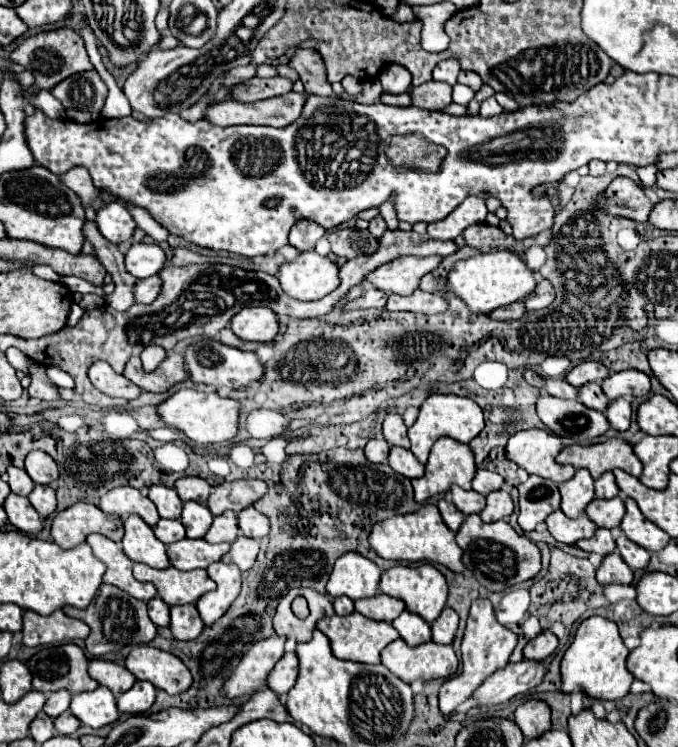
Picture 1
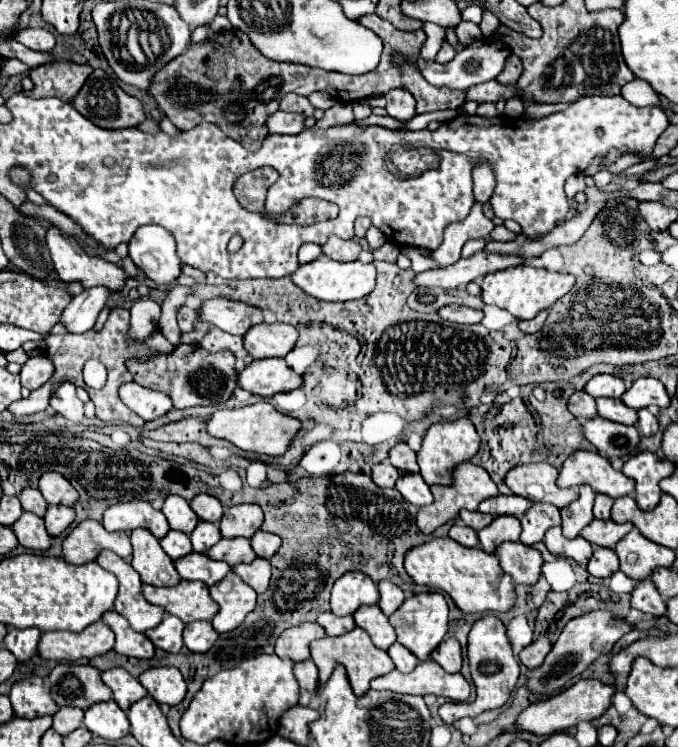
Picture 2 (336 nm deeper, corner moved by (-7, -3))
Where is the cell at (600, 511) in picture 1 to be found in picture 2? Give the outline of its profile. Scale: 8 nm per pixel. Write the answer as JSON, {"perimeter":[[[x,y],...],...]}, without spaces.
{"perimeter":[[[593,519],[593,521],[581,531],[581,537],[585,537],[591,545],[613,549],[613,547],[617,545],[617,541],[621,541],[631,529],[633,529],[633,525],[629,525],[629,523],[617,525],[617,523],[611,521],[611,519],[609,519],[609,521]]]}

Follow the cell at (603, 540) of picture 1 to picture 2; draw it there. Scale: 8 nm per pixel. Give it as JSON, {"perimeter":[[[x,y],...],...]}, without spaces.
{"perimeter":[[[601,547],[593,549],[593,557],[587,565],[587,571],[593,577],[605,579],[605,577],[611,577],[617,569],[619,569],[619,561],[617,561],[617,555],[613,549],[601,549]]]}

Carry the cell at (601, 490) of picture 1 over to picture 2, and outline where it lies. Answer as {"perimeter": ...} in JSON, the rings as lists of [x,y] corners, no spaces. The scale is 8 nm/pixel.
{"perimeter":[[[599,493],[599,495],[595,497],[595,507],[593,507],[595,517],[607,521],[609,515],[611,515],[611,505],[613,505],[613,499],[611,499],[611,497],[605,497],[605,495]]]}

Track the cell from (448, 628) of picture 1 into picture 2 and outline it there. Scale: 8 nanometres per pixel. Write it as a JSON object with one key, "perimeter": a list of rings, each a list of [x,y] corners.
{"perimeter":[[[447,637],[433,653],[431,659],[437,661],[447,673],[459,673],[461,671],[461,647],[455,637]]]}

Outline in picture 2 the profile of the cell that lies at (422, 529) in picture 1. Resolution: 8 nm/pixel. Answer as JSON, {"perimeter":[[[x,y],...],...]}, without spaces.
{"perimeter":[[[449,537],[433,539],[417,549],[411,549],[405,555],[405,569],[415,583],[447,593],[463,613],[507,613],[517,599],[515,583],[505,571],[501,571],[495,555],[489,555],[479,547],[469,549],[457,545],[455,541],[449,541]]]}

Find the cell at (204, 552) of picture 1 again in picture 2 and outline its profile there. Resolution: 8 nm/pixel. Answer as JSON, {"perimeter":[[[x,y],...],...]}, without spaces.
{"perimeter":[[[195,551],[177,559],[175,567],[177,567],[177,573],[181,575],[181,579],[203,581],[209,587],[219,583],[231,571],[229,565],[225,565],[223,561],[213,561],[207,555],[195,553]]]}

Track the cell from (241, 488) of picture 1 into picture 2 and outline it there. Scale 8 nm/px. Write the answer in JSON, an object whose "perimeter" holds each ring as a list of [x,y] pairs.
{"perimeter":[[[235,505],[231,507],[221,523],[219,523],[219,531],[221,537],[225,539],[233,539],[233,537],[253,537],[259,527],[263,523],[263,513],[259,505]]]}

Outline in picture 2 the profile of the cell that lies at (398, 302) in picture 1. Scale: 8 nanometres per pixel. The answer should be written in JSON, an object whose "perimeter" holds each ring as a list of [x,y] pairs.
{"perimeter":[[[447,305],[443,309],[439,309],[439,315],[445,321],[453,321],[453,323],[481,323],[483,319],[483,311],[479,309],[471,309],[471,307],[461,307],[461,305]]]}

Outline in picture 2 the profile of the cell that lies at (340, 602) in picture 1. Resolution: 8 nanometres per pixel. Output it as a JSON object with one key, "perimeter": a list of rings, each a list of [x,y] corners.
{"perimeter":[[[331,611],[321,613],[315,623],[321,625],[325,629],[325,635],[329,635],[329,637],[337,637],[337,635],[343,635],[343,633],[349,633],[351,629],[355,629],[355,621],[351,615],[337,617]]]}

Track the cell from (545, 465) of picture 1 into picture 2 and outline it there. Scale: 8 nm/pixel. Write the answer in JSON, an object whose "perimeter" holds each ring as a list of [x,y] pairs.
{"perimeter":[[[517,465],[517,469],[511,469],[505,477],[507,487],[533,503],[551,503],[559,509],[573,503],[579,495],[575,489],[559,489],[555,485],[557,469],[553,465]]]}

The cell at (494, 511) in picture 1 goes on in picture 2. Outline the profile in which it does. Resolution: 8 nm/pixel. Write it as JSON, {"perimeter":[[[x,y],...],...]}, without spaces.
{"perimeter":[[[497,517],[493,519],[493,525],[481,529],[477,537],[485,553],[495,553],[497,545],[505,541],[519,541],[519,533],[521,533],[521,523],[517,517]]]}

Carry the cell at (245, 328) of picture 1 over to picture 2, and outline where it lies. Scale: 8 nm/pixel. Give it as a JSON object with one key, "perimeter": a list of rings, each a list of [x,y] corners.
{"perimeter":[[[261,323],[247,331],[243,345],[253,359],[285,357],[297,343],[297,329],[287,323]]]}

